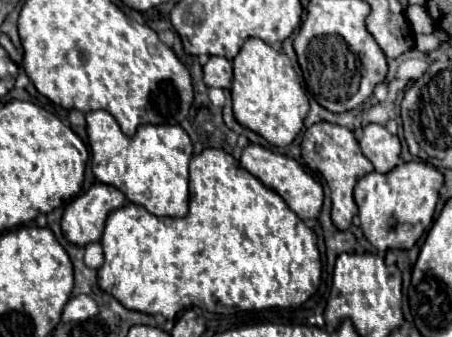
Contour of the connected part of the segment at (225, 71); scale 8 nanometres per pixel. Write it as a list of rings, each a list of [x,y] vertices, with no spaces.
[[[210,57],[204,65],[204,83],[208,87],[228,89],[232,85],[232,63],[224,57]]]

